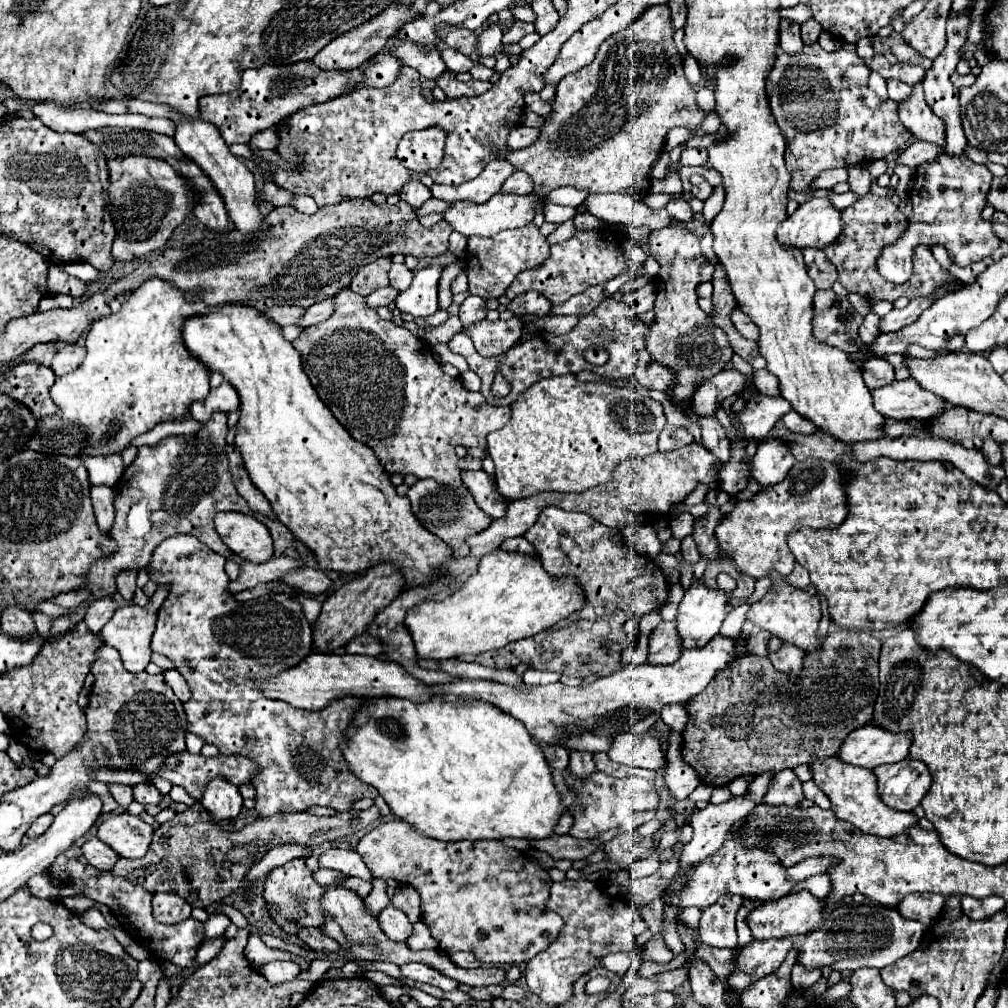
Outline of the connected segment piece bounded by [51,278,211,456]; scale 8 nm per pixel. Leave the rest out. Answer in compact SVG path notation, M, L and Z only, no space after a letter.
M149 278L149 282L143 282L125 298L117 314L91 324L83 364L75 372L57 378L51 388L51 398L59 406L63 422L87 430L89 440L85 454L119 454L135 436L151 430L159 422L181 420L193 402L207 398L211 372L185 348L181 328L187 318L209 312L211 308L205 302L185 302L185 294L181 294L177 286L169 286L169 282L161 282L159 278Z

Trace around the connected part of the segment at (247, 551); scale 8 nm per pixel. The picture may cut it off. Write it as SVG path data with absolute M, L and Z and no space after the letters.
M219 512L215 516L215 530L229 550L243 560L257 564L273 556L273 540L267 526L249 514Z

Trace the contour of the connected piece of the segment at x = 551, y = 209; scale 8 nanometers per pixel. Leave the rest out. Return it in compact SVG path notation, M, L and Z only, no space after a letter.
M547 204L545 210L545 222L553 222L553 224L563 224L567 220L573 220L573 216L577 214L575 208L569 206L559 206L559 204Z

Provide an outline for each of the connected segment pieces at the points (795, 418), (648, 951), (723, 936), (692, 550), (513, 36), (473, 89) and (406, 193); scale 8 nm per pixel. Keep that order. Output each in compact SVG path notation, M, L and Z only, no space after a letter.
M791 410L787 416L789 416L789 424L785 424L785 426L791 432L797 432L797 434L815 434L815 432L819 432L817 426L813 426L811 422L805 422L805 418L801 418L795 410Z
M655 934L655 938L647 942L645 952L643 952L643 958L665 964L665 962L671 962L671 960L673 960L673 954L671 954L671 950L667 950L663 938L661 938L659 934Z
M721 896L713 906L707 906L699 922L701 942L715 948L737 948L735 916L741 904L741 896Z
M685 536L685 538L683 538L681 554L683 554L683 558L685 558L687 562L691 562L691 564L695 564L695 562L699 560L699 550L697 550L697 544L693 542L691 536Z
M515 22L505 34L503 34L503 42L505 46L513 44L513 42L519 42L525 34L531 34L535 32L535 26L533 24L527 24L527 22Z
M445 70L437 80L437 86L445 92L447 98L461 98L461 96L477 96L483 94L491 88L491 82L481 82L481 80L471 80L471 82L459 82L453 72Z
M411 180L401 188L399 196L401 196L401 200L405 200L407 204L411 204L417 210L431 198L431 190L427 186L423 186L419 180Z

